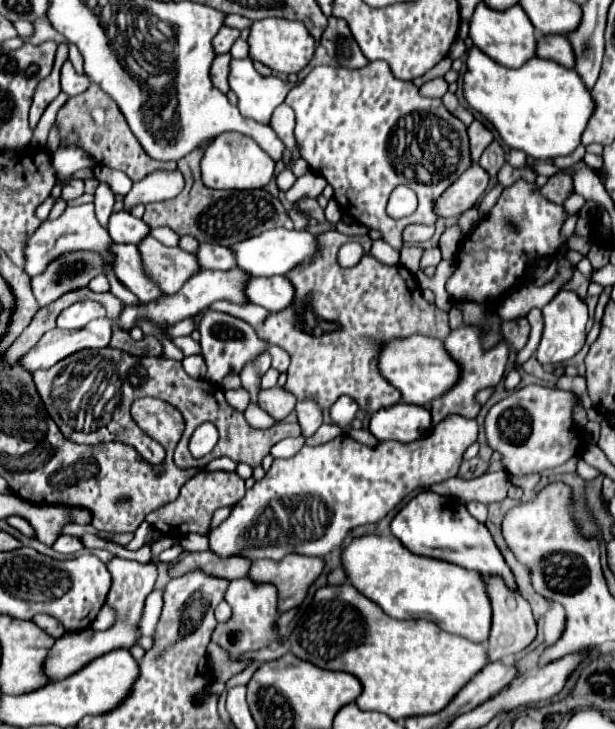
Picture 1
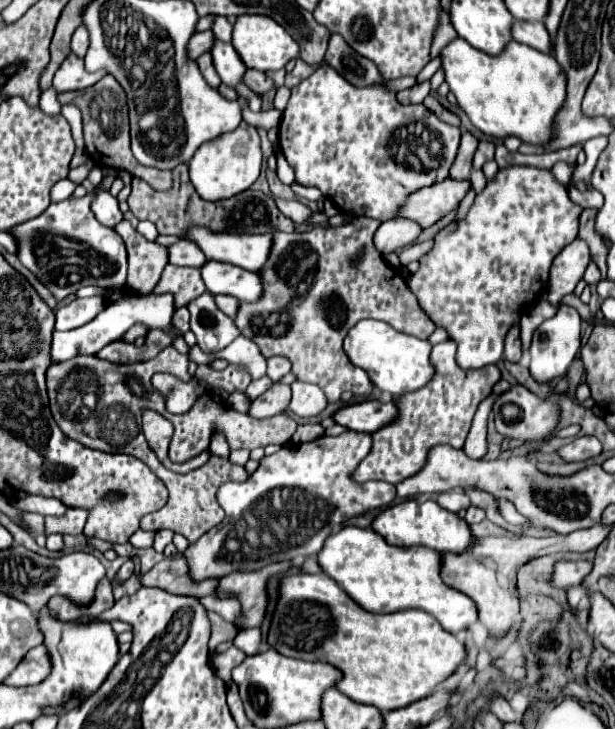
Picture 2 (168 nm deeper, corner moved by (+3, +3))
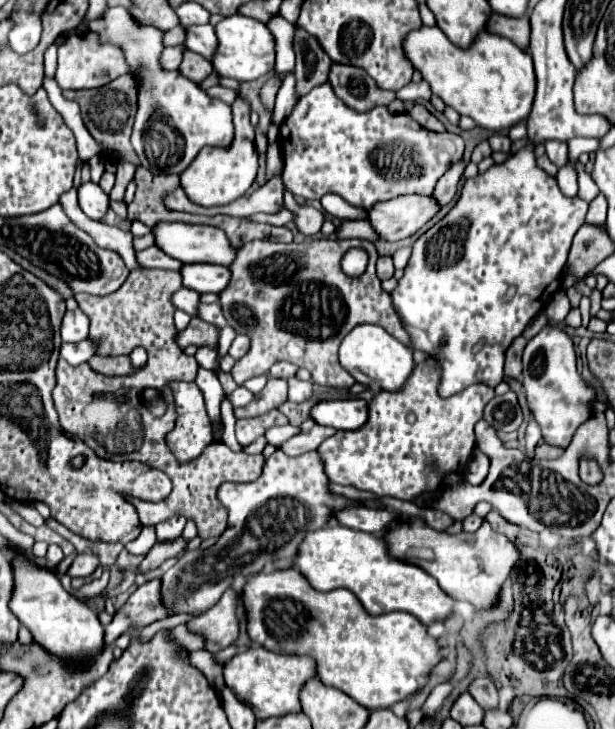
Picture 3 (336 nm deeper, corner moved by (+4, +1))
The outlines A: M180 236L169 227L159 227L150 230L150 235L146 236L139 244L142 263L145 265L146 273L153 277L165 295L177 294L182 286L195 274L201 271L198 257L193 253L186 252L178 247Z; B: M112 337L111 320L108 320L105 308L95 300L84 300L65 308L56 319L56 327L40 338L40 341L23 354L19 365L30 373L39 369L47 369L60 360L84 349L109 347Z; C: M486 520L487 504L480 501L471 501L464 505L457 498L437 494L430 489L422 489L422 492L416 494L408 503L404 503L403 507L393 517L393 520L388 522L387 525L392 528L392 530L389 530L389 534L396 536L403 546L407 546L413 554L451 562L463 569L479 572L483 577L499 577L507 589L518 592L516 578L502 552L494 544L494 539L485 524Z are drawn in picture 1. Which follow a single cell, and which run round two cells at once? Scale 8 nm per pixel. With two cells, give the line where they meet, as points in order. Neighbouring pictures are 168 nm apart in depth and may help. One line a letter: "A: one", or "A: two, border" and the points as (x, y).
A: two, border (148, 235), (153, 236), (165, 245), (177, 247)
B: two, border (106, 317), (90, 320), (82, 327), (71, 329), (56, 327)
C: two, border (466, 505), (467, 511), (484, 523)

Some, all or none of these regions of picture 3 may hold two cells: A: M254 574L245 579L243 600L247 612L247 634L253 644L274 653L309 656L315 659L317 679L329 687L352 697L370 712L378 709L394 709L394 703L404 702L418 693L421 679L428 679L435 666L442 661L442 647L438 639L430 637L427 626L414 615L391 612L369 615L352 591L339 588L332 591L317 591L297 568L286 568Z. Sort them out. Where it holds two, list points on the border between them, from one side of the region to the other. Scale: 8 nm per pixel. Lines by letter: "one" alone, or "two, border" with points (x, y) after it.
A: one

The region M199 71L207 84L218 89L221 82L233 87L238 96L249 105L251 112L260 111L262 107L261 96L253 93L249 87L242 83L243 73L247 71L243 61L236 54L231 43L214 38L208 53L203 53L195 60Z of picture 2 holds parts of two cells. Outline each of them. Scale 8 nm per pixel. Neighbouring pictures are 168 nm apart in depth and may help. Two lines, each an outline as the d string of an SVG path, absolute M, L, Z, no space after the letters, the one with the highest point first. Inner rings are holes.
M214 38L208 54L211 54L215 71L217 71L221 82L233 87L238 96L241 96L242 100L245 100L249 105L251 112L260 111L261 96L253 93L249 87L242 83L243 73L247 71L247 68L244 67L243 61L239 58L239 54L236 54L231 43Z
M203 53L195 60L195 63L199 66L199 71L201 75L203 75L205 81L207 81L207 84L218 89L219 84L221 84L221 79L217 71L215 71L211 54Z

